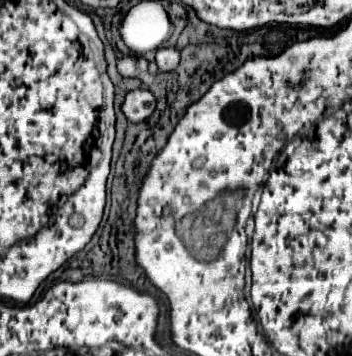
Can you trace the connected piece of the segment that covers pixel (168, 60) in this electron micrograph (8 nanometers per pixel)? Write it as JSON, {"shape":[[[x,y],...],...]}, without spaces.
{"shape":[[[161,48],[157,52],[157,58],[155,58],[155,64],[161,72],[171,72],[179,66],[179,50],[175,48]]]}

